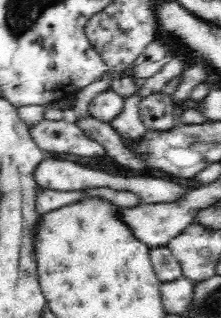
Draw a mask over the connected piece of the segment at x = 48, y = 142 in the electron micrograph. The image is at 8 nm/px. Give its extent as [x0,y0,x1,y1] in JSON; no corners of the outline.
[29,119,105,157]

